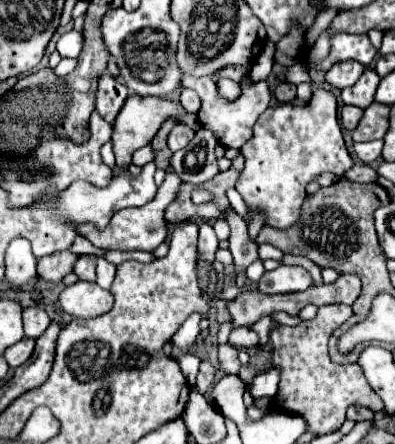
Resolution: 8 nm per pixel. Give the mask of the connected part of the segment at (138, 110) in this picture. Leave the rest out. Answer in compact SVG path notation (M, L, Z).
M130 95L124 103L124 107L120 109L114 125L112 125L112 145L114 145L114 155L116 155L116 167L126 171L130 167L130 159L132 153L144 145L148 145L152 141L152 137L156 135L156 131L160 129L160 125L164 123L164 119L168 117L178 117L182 123L188 123L194 131L200 129L200 123L196 123L196 115L194 113L186 113L180 103L172 103L166 101L162 97L140 97L140 95Z

